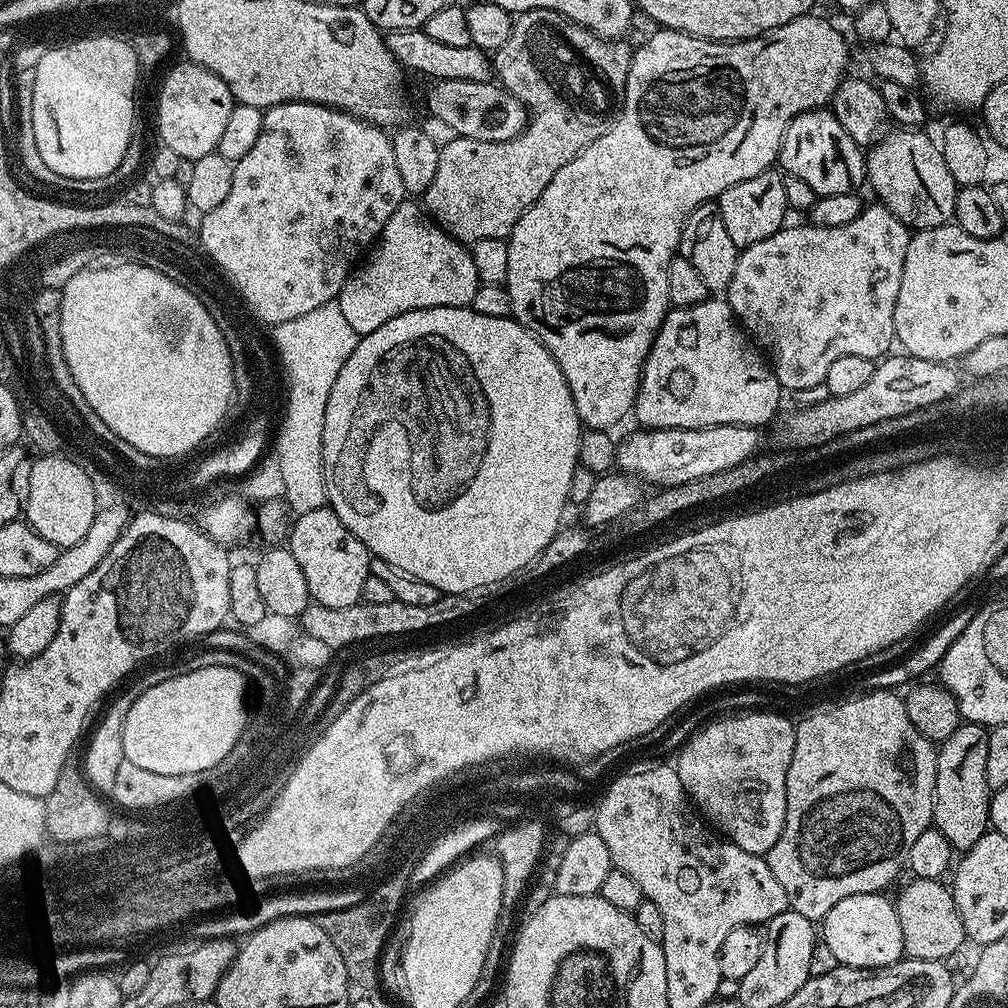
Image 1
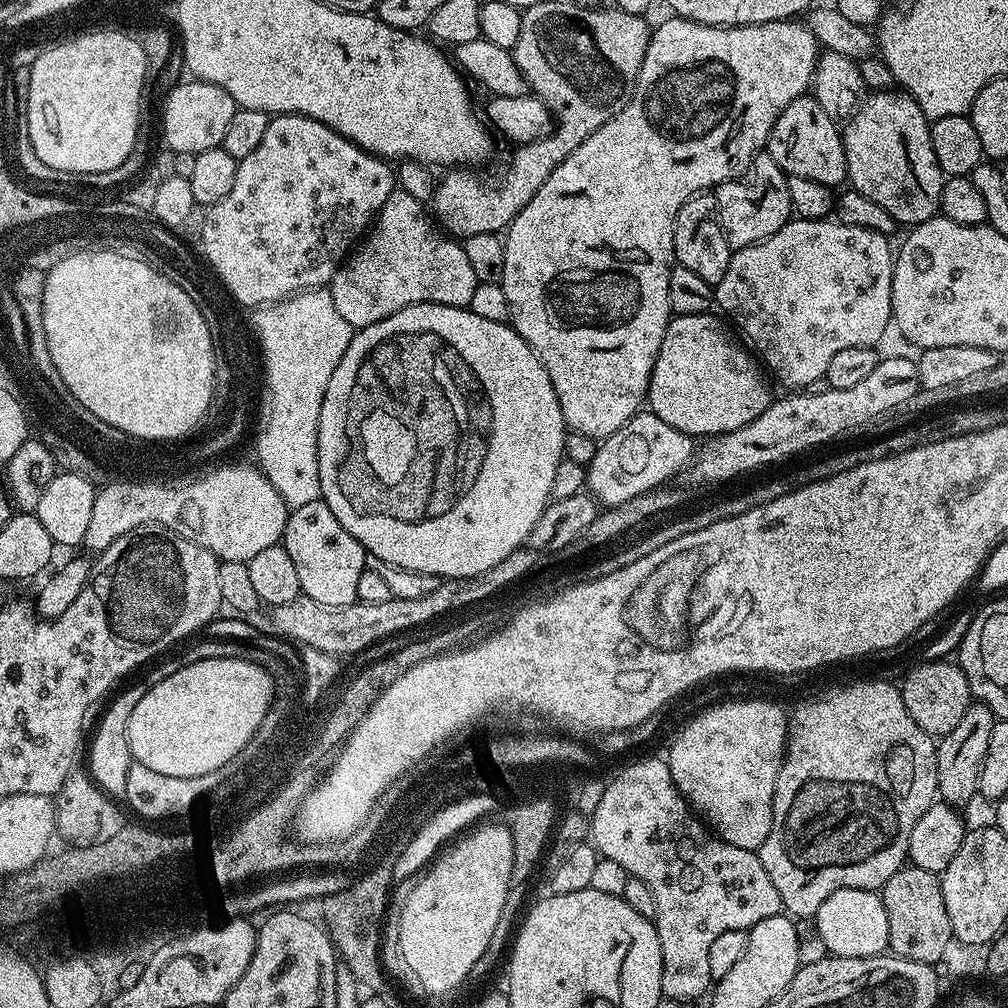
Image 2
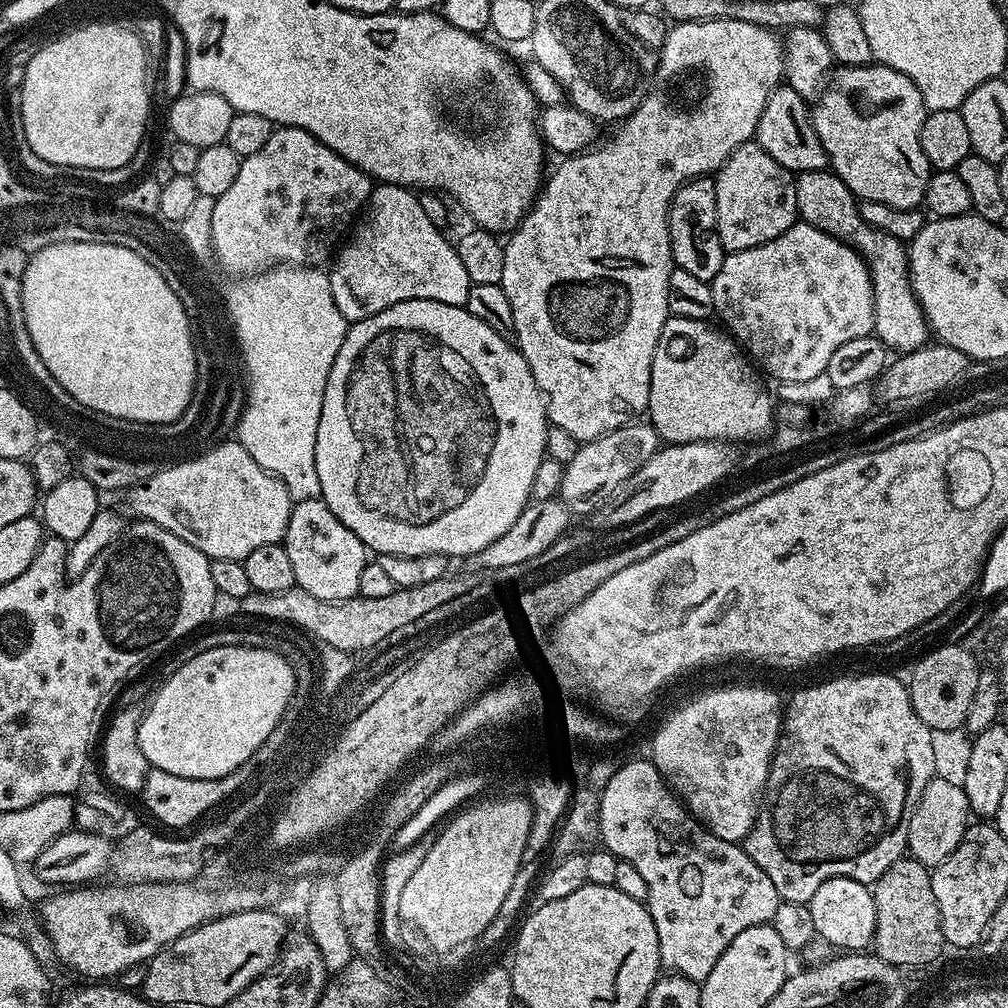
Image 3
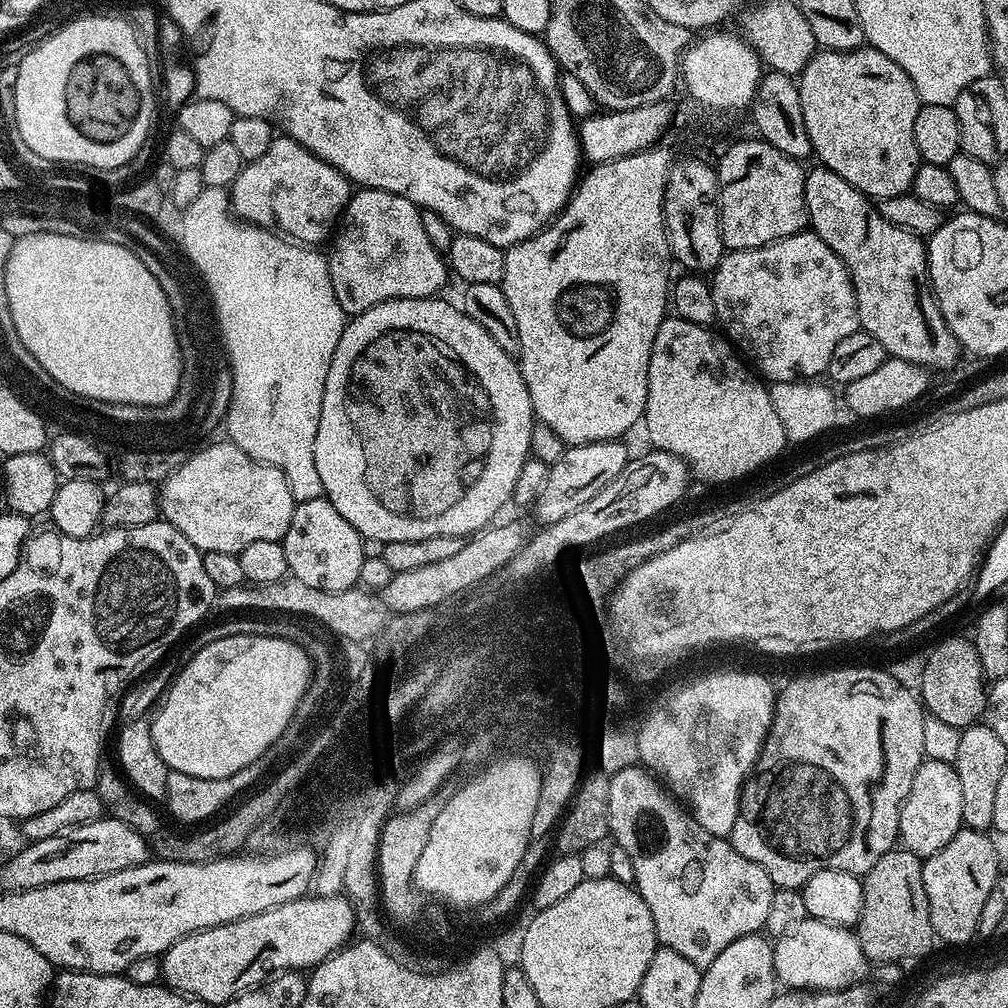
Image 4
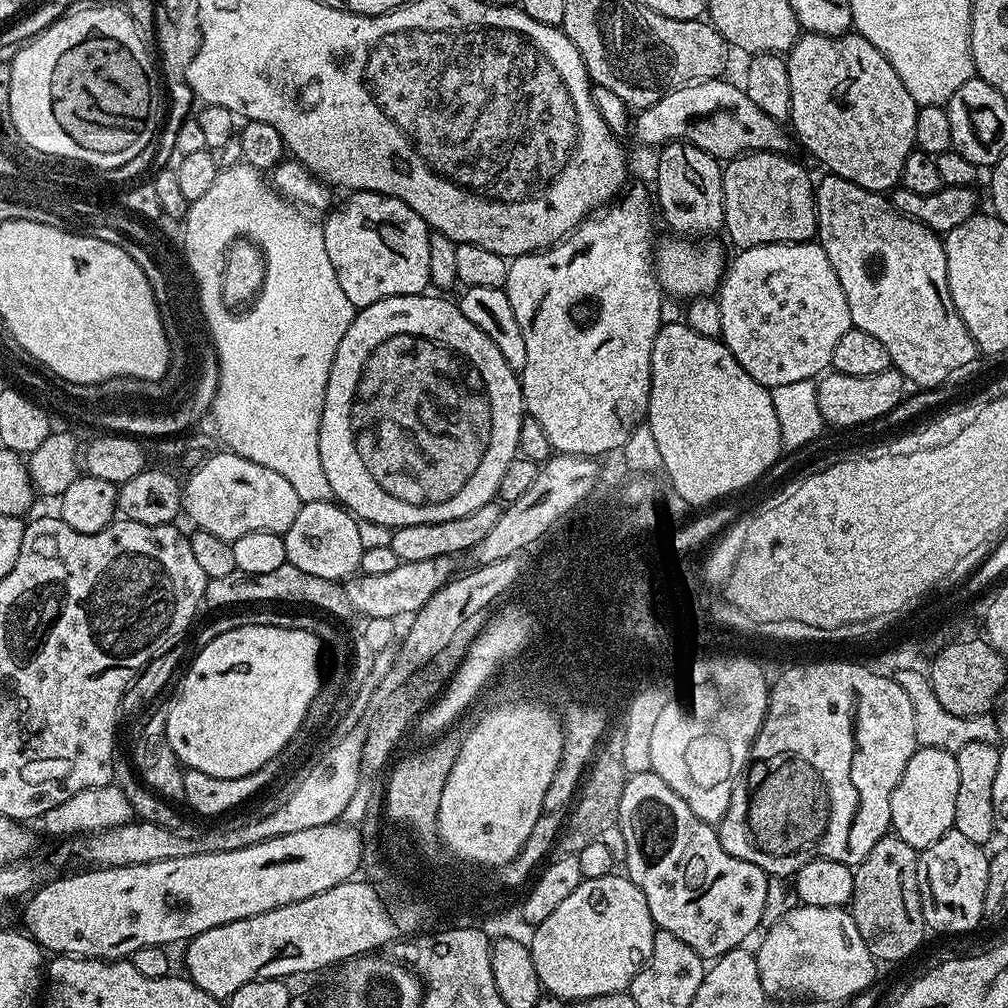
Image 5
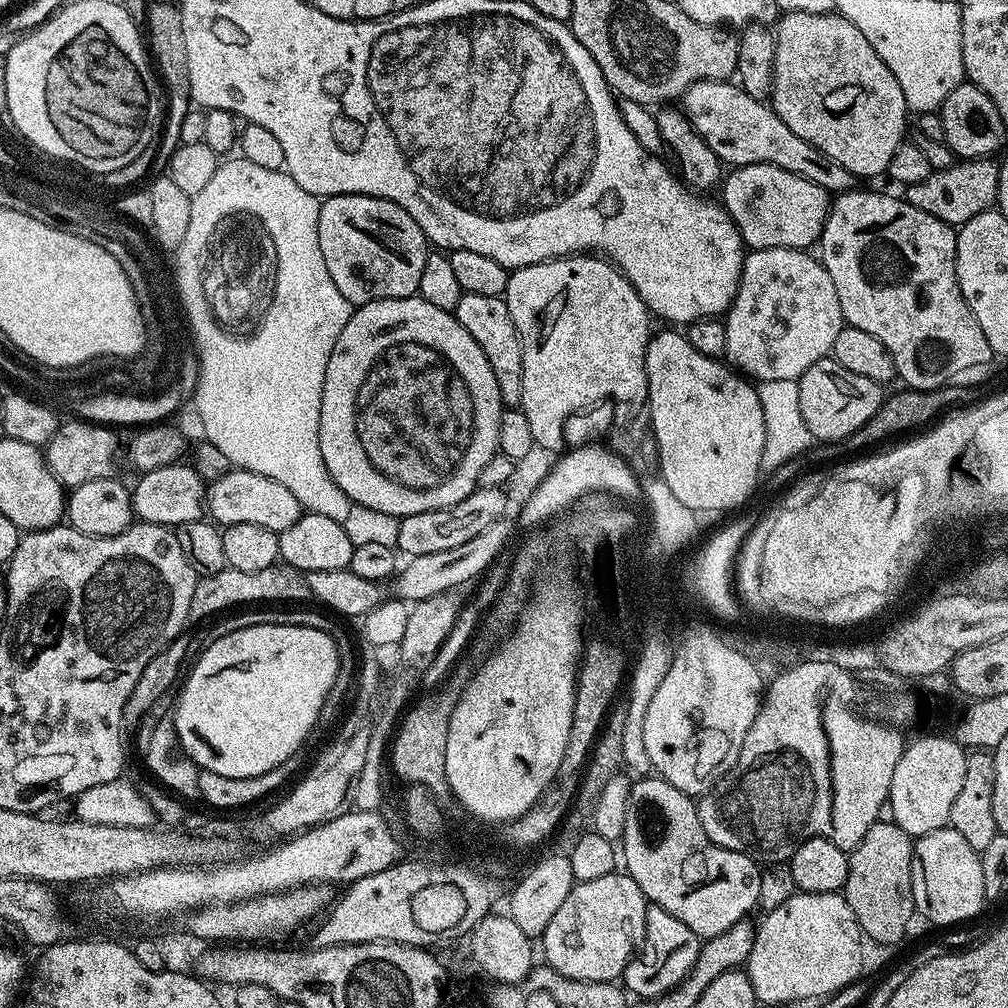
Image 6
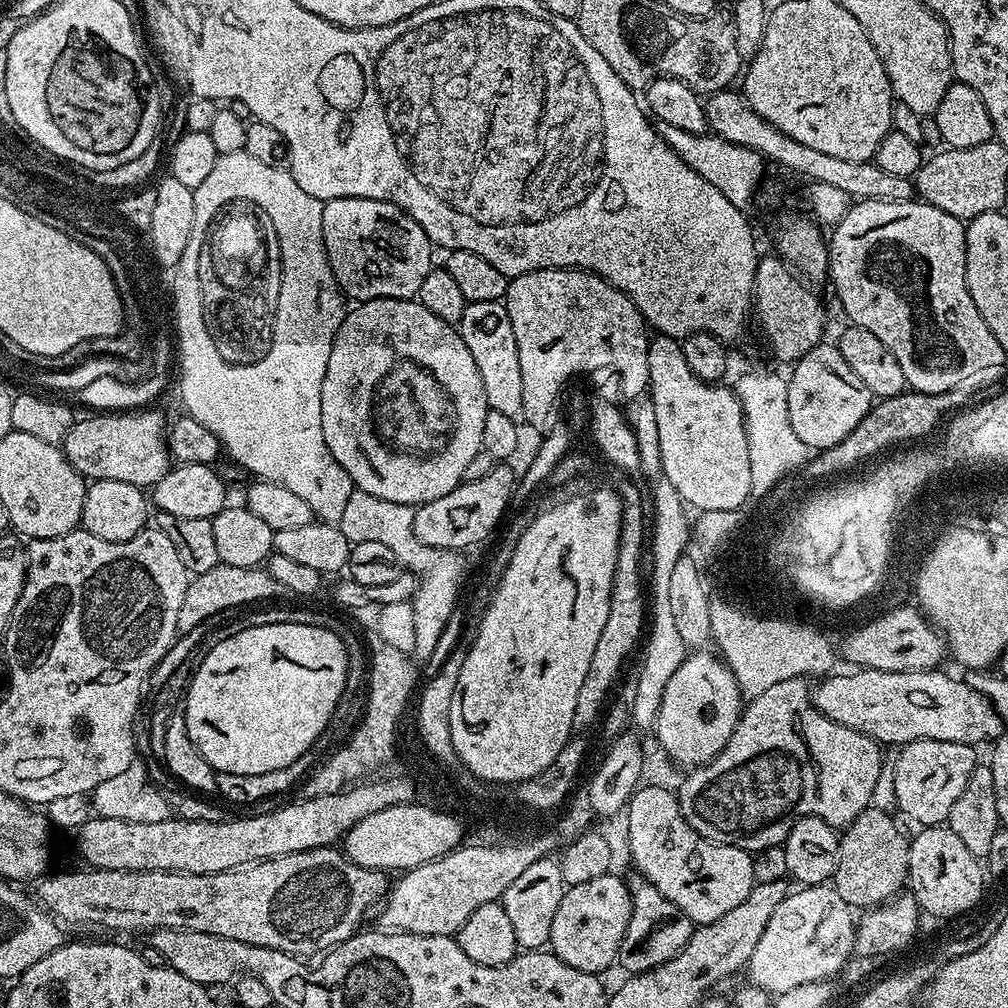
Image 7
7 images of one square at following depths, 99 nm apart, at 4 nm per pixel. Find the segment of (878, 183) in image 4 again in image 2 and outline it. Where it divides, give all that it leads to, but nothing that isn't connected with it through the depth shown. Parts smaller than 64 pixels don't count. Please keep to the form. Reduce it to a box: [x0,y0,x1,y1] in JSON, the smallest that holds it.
[843,90,946,226]

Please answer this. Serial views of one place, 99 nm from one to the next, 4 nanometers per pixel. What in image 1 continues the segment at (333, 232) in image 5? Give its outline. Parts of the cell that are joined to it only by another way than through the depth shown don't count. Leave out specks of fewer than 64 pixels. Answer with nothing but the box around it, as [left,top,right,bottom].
[338,202,480,337]

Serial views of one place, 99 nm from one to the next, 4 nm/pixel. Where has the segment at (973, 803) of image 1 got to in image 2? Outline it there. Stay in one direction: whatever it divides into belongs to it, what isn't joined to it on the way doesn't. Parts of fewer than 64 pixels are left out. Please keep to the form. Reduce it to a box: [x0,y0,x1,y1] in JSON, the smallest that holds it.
[936,703,996,806]

